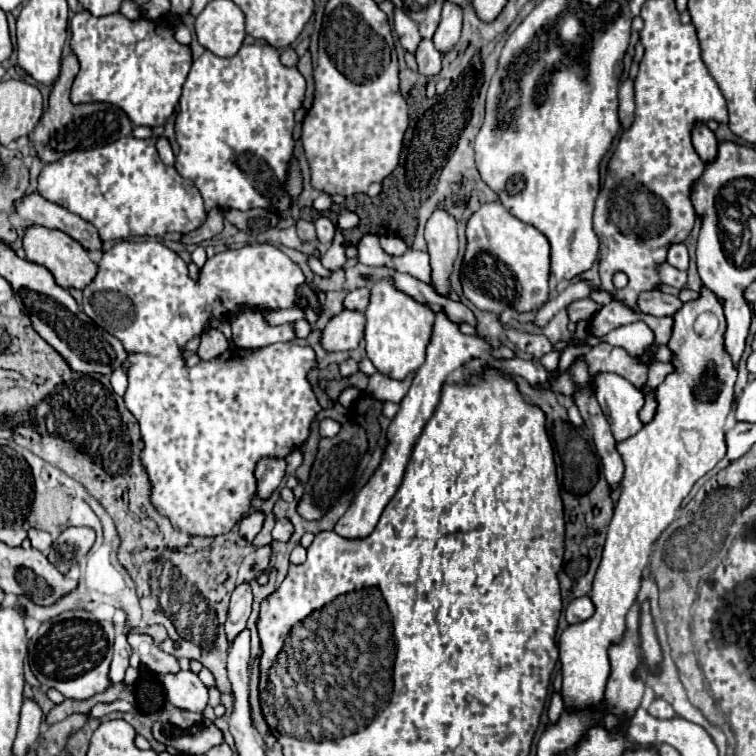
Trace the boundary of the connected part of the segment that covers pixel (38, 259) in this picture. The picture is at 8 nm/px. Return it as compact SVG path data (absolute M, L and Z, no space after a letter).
M30 226L24 236L24 250L26 250L26 258L30 262L46 266L52 272L56 284L66 290L70 290L70 288L84 290L84 286L88 286L92 282L92 278L96 276L96 270L98 270L98 264L88 256L88 252L76 240L72 240L68 234L64 234L60 230L50 230L44 226Z

